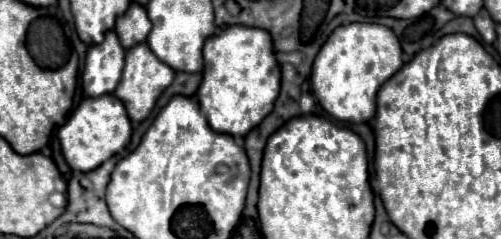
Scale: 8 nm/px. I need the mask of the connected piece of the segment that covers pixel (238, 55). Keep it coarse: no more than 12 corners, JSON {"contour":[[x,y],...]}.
{"contour":[[263,28],[207,40],[201,112],[245,136],[273,110],[281,68]]}

